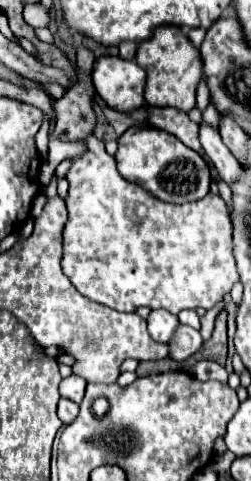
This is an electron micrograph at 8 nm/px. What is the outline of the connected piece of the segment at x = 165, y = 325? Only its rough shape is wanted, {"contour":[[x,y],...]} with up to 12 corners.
{"contour":[[153,310],[147,330],[157,342],[169,342],[179,326],[175,314]]}

